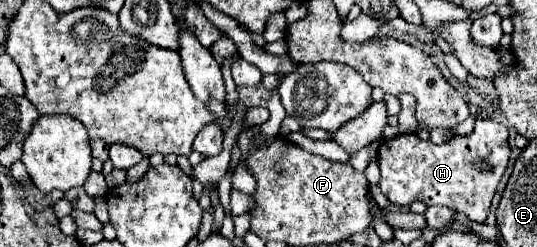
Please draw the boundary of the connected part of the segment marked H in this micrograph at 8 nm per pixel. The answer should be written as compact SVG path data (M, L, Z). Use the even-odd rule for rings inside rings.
M477 118L475 120L475 128L471 134L467 136L453 136L449 142L435 146L429 140L421 140L415 132L409 134L399 134L393 140L383 140L377 160L381 166L381 182L379 188L381 192L387 196L387 200L395 206L409 206L413 202L423 202L423 204L439 204L439 206L447 206L453 208L461 214L465 214L469 220L473 222L485 222L487 214L489 214L489 206L491 200L495 196L497 184L509 164L509 156L511 156L511 148L507 142L509 134L507 128L499 122L495 122L493 118Z

